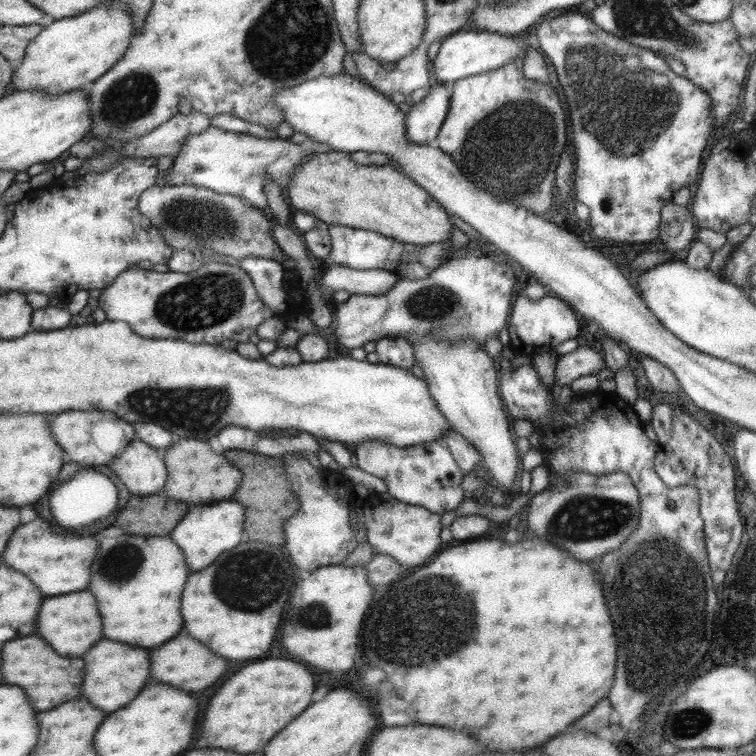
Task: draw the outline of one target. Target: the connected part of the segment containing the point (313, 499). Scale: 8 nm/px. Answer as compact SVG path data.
M300 452L288 453L284 455L284 468L288 474L288 482L292 492L300 502L300 509L284 524L286 534L286 551L290 562L294 568L314 572L329 565L340 565L358 545L354 538L354 528L350 526L350 506L355 502L352 485L342 472L332 470L317 469Z

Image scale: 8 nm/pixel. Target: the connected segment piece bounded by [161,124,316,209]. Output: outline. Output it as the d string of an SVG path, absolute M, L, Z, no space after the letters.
M211 124L200 134L186 138L182 150L174 156L173 166L166 170L161 183L203 186L218 194L233 194L263 209L268 206L264 192L266 182L279 184L284 192L292 178L292 170L296 170L296 166L300 166L300 162L312 154L316 154L314 148L306 149L290 139L258 138L250 134L224 132Z

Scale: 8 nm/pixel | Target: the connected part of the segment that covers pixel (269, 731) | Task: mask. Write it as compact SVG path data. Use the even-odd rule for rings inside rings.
M268 658L264 662L248 664L236 674L232 674L208 700L204 716L200 718L200 736L206 738L212 748L224 748L240 754L260 752L290 720L294 720L308 708L312 692L314 692L314 676L308 672L306 666L298 662L286 658Z

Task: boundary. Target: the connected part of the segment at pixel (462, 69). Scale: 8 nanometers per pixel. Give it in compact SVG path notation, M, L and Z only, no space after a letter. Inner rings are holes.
M471 28L460 30L447 36L441 43L436 58L432 60L432 72L438 76L441 84L455 83L460 78L496 70L516 58L524 59L526 42L516 40L513 35L501 35L488 31L478 31Z

